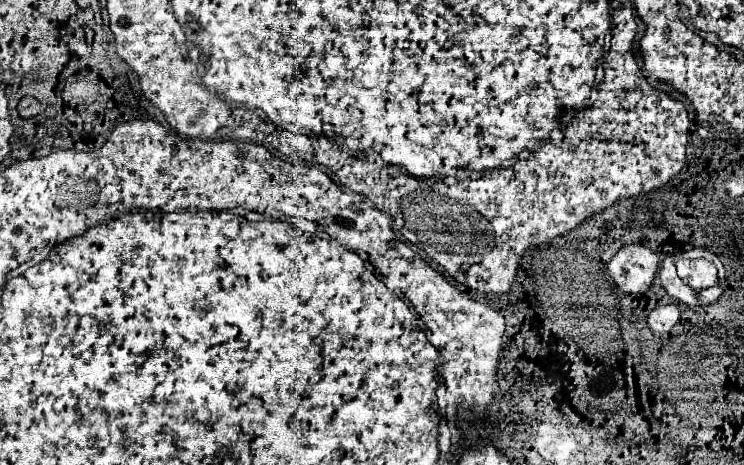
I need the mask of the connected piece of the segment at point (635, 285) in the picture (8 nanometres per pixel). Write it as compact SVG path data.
M625 245L609 263L609 273L615 285L623 291L645 293L659 269L655 251L643 245Z

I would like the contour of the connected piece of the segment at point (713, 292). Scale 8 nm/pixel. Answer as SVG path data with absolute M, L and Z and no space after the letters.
M699 249L699 255L695 255L695 251L687 251L683 253L683 257L687 259L695 259L695 257L703 257L703 259L711 259L711 263L715 263L715 267L719 269L719 283L715 287L709 287L709 289L701 289L701 291L695 291L691 289L687 283L683 283L679 277L677 277L677 271L675 271L675 257L668 256L663 263L661 263L661 271L659 271L659 277L661 277L661 283L667 291L669 297L677 299L677 301L683 301L687 305L709 305L713 301L717 301L725 287L727 287L727 277L725 277L725 267L721 263L721 259L707 251L707 249Z

